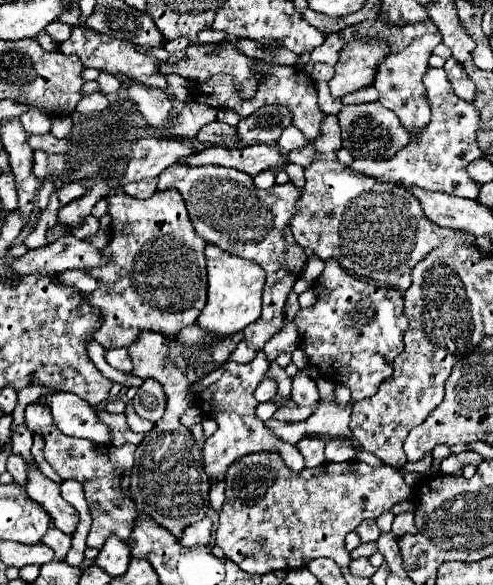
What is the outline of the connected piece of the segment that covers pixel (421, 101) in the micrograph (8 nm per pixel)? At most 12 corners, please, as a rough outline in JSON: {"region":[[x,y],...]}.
{"region":[[441,35],[417,37],[375,75],[379,103],[409,135],[431,119],[423,85]]}

